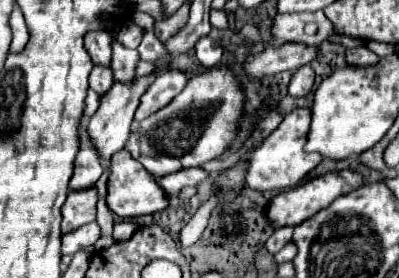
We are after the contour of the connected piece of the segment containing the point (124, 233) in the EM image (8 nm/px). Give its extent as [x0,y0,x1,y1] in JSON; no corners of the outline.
[113,221,138,242]

